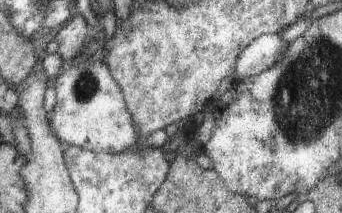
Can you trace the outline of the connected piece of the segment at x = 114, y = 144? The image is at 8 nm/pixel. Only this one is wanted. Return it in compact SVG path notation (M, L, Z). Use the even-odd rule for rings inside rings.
M92 58L84 64L75 63L72 69L55 80L54 85L58 103L52 113L52 125L58 137L70 146L95 152L136 152L137 146L142 145L146 152L152 153L168 141L177 141L168 137L165 130L150 134L145 140L141 138L123 87L104 61Z

